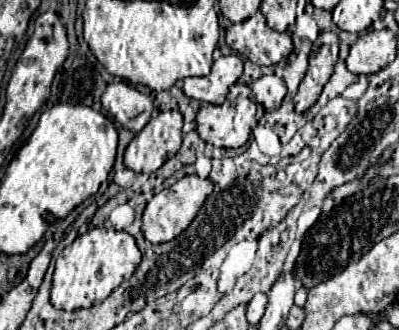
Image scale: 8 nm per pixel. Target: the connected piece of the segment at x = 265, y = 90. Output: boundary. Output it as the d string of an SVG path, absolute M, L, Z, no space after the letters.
M268 74L268 76L258 78L250 88L252 88L256 100L266 108L266 112L280 108L282 98L286 94L286 84L276 74Z

